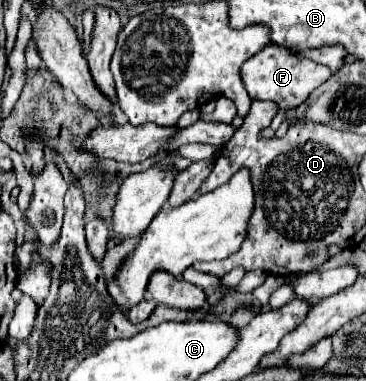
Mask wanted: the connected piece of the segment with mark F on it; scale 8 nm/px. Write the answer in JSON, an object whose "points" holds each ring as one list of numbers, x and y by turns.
{"points":[[277,45,263,47,257,55,253,55,249,61,241,65,241,81,245,83,249,97,261,101,273,101,279,105,279,109,299,107,309,97,309,93,315,91,321,83,325,83,325,79,329,77,331,71,325,65,317,65,315,61,309,61,307,57,301,57]]}

